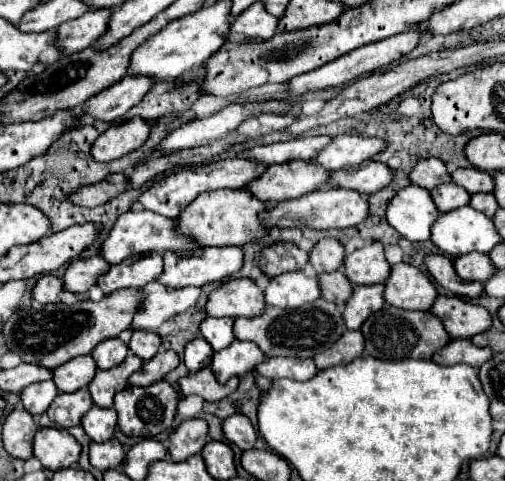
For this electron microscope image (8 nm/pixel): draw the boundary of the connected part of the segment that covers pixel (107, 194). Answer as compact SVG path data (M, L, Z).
M116 173L96 185L86 185L86 187L78 189L74 195L70 195L70 201L76 205L84 205L84 207L96 207L96 205L104 205L106 201L118 197L128 187L130 187L128 175Z

